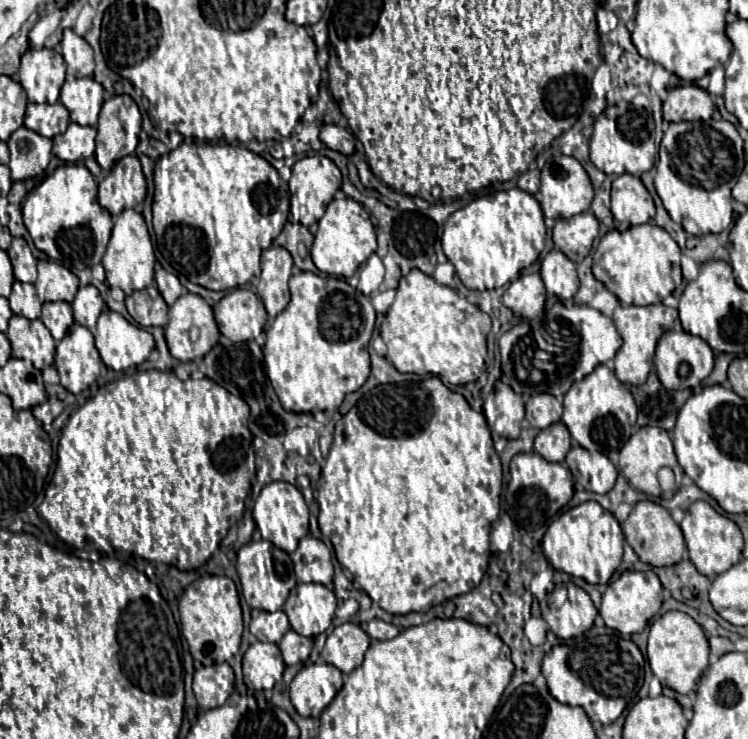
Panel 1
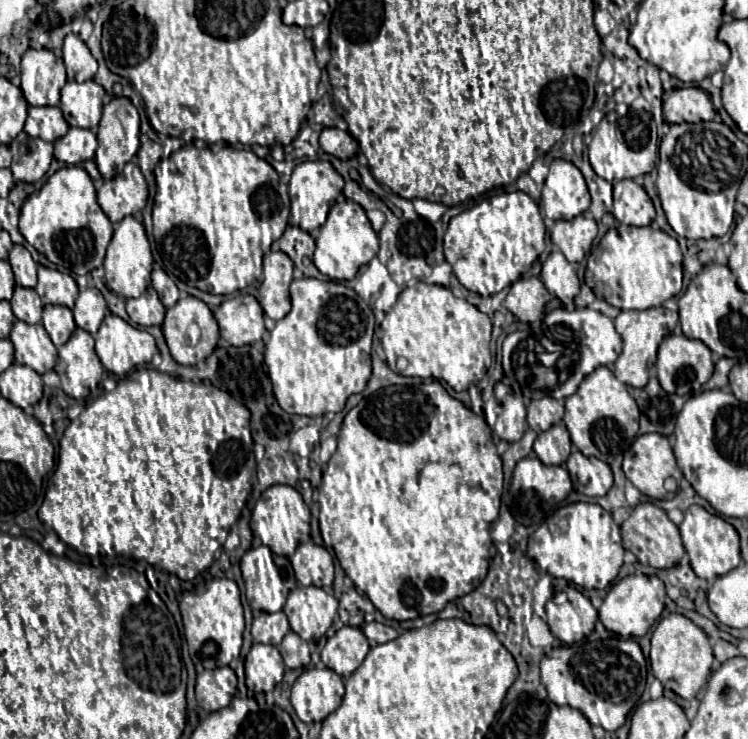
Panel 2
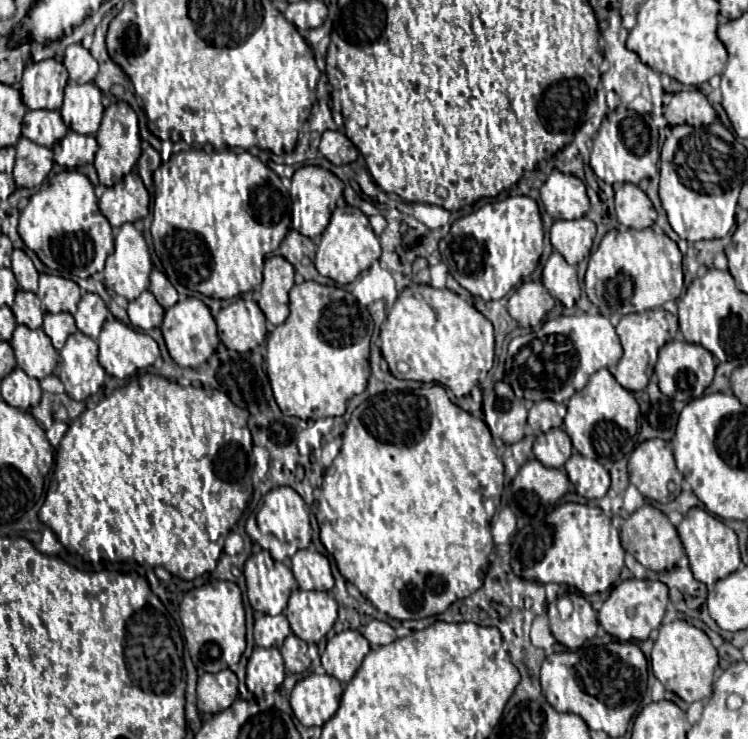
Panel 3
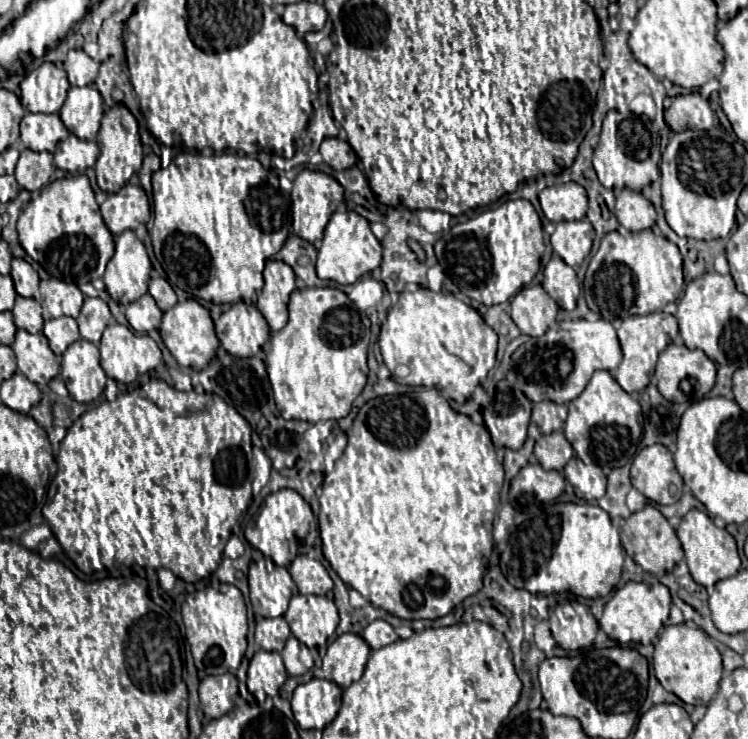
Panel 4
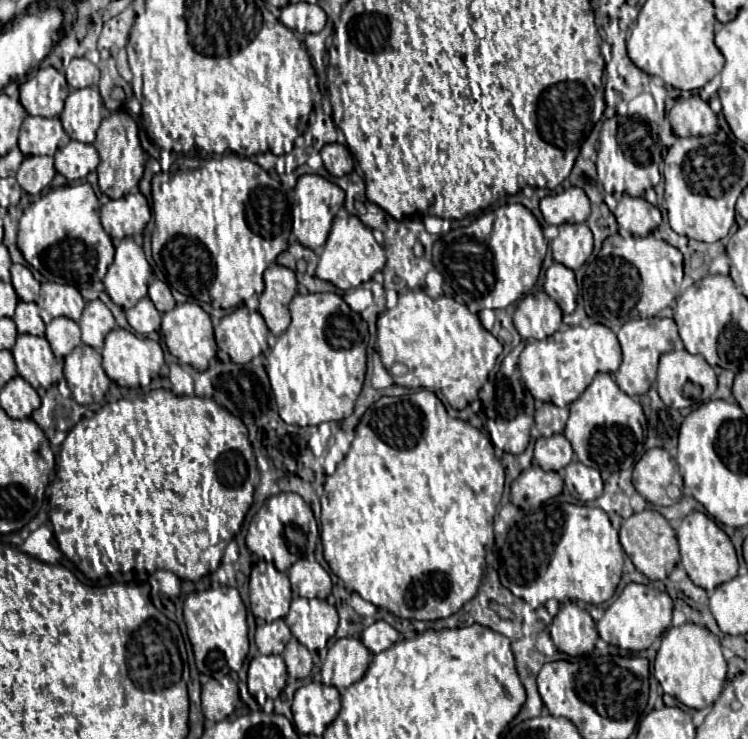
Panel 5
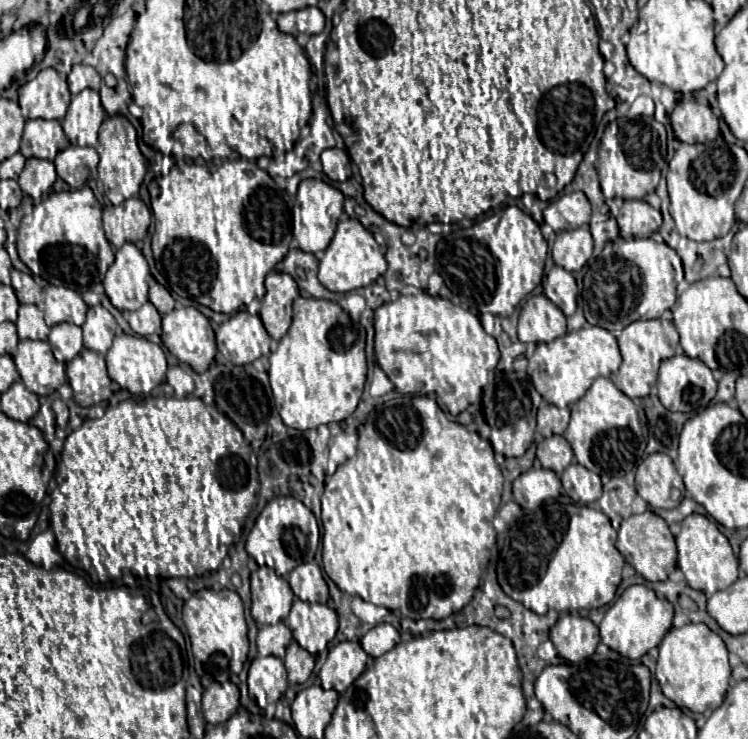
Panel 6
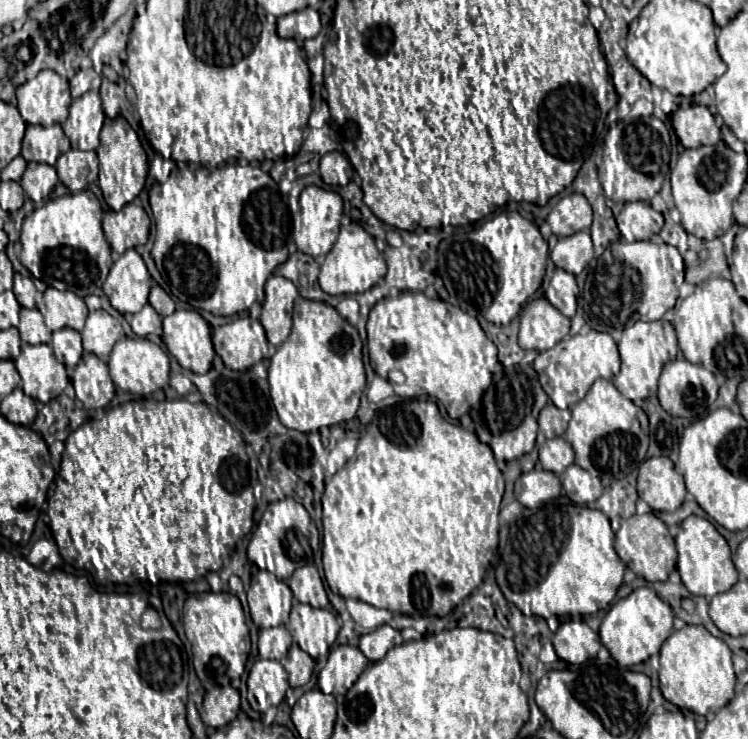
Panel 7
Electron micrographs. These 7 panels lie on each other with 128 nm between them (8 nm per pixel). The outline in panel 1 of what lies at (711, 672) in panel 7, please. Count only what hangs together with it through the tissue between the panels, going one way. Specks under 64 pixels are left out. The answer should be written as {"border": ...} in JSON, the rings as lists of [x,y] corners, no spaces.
{"border":[[[666,612],[650,626],[648,662],[654,676],[662,682],[662,686],[668,686],[678,694],[690,694],[696,688],[700,676],[704,674],[704,668],[708,668],[708,656],[710,656],[708,638],[704,630],[688,614]]]}

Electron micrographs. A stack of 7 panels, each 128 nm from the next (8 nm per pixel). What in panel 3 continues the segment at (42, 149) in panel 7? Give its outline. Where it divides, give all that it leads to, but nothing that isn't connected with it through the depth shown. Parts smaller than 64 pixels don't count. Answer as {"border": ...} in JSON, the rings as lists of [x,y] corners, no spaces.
{"border":[[[28,110],[24,116],[22,136],[40,146],[52,148],[66,134],[68,128],[58,110]]]}

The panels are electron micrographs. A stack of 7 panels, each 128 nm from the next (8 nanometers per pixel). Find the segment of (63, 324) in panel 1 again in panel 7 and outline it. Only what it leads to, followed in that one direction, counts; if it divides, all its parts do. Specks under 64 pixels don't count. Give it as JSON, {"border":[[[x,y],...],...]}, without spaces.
{"border":[[[62,328],[52,338],[52,350],[60,362],[66,364],[66,368],[76,368],[76,364],[82,358],[82,340],[80,334],[72,328]]]}

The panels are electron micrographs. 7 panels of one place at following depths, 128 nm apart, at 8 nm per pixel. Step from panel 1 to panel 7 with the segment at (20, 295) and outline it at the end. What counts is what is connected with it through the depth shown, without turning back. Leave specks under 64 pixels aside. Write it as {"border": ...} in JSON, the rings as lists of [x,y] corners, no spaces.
{"border":[[[36,308],[20,310],[18,330],[20,330],[22,342],[26,342],[26,344],[50,344],[50,340],[52,340],[52,332],[46,328],[44,318]]]}

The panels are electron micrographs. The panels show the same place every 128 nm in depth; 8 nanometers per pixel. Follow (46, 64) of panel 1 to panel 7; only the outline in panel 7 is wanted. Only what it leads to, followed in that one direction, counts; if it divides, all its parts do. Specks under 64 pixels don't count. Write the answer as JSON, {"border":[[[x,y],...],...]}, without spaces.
{"border":[[[42,70],[34,80],[18,86],[18,110],[28,124],[62,124],[68,118],[70,86],[54,70]]]}

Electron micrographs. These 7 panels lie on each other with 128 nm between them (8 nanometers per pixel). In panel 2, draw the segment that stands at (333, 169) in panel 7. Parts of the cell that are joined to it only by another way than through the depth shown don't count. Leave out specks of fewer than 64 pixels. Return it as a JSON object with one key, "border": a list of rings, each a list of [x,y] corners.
{"border":[[[324,128],[320,134],[320,146],[324,152],[340,158],[340,160],[348,160],[354,158],[358,152],[358,144],[356,140],[338,128]]]}

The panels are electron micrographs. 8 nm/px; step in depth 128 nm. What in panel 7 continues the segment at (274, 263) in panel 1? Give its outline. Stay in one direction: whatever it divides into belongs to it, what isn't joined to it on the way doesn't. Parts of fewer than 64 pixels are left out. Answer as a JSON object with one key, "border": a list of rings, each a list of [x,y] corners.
{"border":[[[270,276],[266,282],[266,300],[262,304],[260,322],[266,330],[268,342],[280,346],[292,330],[292,306],[298,298],[296,286],[284,276]]]}

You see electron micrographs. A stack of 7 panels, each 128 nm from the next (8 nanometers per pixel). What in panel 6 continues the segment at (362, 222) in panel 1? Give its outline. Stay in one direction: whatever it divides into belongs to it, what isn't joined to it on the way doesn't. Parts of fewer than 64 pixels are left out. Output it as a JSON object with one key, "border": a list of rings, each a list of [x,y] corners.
{"border":[[[356,218],[338,222],[338,230],[336,230],[330,246],[326,248],[324,258],[320,260],[318,280],[330,292],[352,292],[352,290],[370,286],[384,272],[386,272],[386,260],[384,260],[384,254],[380,252],[378,242],[374,240],[372,232],[368,232]]]}

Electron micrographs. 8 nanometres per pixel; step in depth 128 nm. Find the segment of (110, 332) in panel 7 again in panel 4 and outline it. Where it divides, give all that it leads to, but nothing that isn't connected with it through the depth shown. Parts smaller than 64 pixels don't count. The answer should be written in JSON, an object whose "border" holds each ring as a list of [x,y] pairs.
{"border":[[[86,298],[80,310],[80,316],[76,320],[80,326],[80,336],[98,346],[104,328],[112,320],[112,314],[108,304],[102,298]]]}

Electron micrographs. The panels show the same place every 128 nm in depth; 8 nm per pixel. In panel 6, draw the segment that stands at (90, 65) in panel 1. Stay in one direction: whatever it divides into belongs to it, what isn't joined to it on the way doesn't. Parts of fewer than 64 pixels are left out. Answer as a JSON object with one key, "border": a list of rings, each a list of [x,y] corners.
{"border":[[[76,64],[76,66],[72,66],[72,72],[68,74],[68,86],[70,86],[72,94],[82,92],[84,88],[98,90],[100,82],[102,82],[102,78],[100,78],[100,74],[92,66]]]}

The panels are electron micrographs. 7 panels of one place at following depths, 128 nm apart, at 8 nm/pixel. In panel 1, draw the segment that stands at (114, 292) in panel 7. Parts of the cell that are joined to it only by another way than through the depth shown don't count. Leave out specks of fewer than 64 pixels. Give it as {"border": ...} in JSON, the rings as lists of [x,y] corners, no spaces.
{"border":[[[124,210],[114,224],[112,238],[108,242],[106,254],[102,258],[102,266],[106,270],[106,282],[108,286],[118,286],[124,290],[126,296],[130,296],[136,290],[148,288],[148,284],[154,282],[154,248],[150,242],[150,234],[146,228],[146,222],[142,214],[134,210]]]}

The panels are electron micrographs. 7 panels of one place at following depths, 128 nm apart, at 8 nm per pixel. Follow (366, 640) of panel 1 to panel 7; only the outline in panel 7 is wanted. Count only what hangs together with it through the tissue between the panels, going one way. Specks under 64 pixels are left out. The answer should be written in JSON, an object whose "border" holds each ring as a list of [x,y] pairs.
{"border":[[[336,646],[326,666],[318,674],[318,686],[324,694],[346,694],[358,676],[364,672],[368,660],[356,646]]]}

